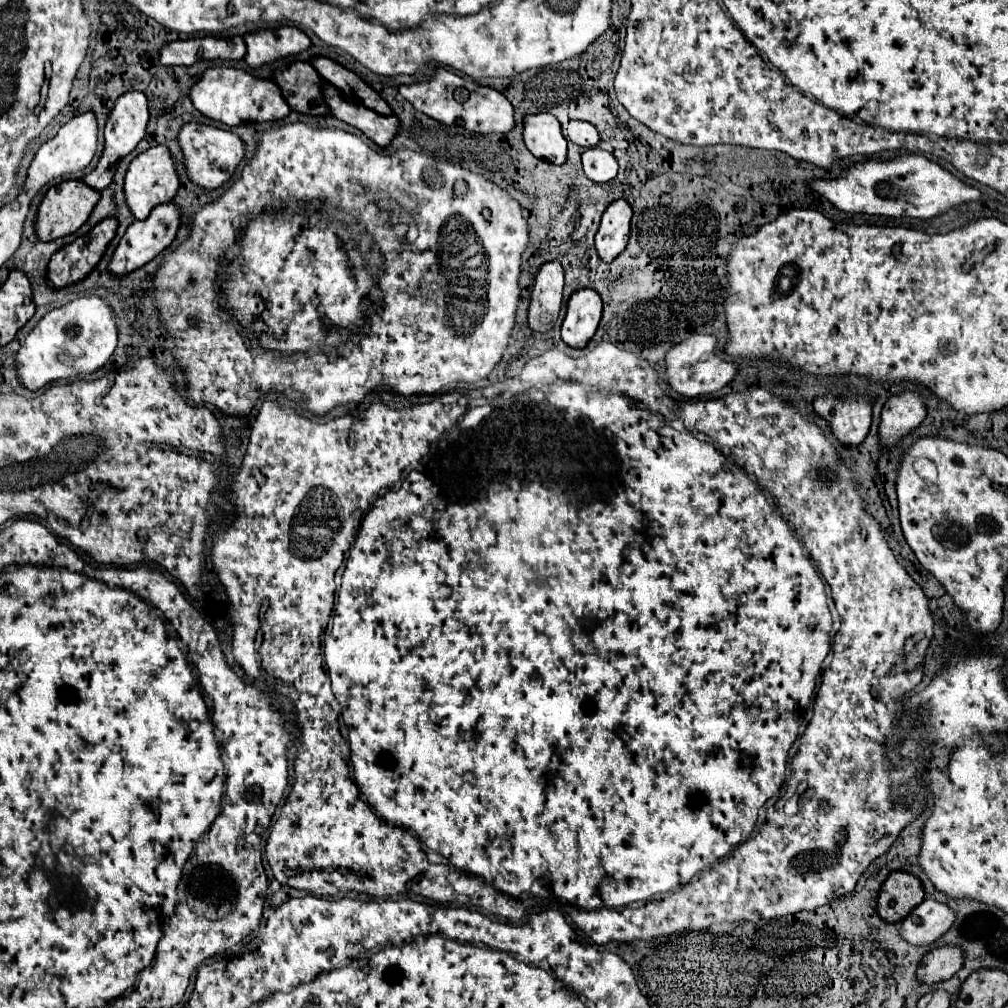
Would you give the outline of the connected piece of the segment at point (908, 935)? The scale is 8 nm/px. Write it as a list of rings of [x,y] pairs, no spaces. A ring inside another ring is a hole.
[[[925,899],[917,909],[913,909],[901,923],[903,941],[925,947],[937,941],[955,921],[955,913],[935,899]]]

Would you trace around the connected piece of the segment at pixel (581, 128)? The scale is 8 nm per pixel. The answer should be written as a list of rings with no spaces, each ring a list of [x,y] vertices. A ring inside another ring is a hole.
[[[569,121],[569,127],[567,127],[567,135],[569,139],[583,147],[583,149],[589,149],[589,147],[595,147],[599,143],[599,133],[597,129],[587,123],[587,121]]]

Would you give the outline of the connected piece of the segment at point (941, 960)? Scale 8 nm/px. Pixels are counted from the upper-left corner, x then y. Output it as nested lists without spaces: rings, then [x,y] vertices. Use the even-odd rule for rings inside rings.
[[[955,945],[931,949],[917,965],[917,979],[921,983],[941,983],[953,977],[963,965],[963,955]]]

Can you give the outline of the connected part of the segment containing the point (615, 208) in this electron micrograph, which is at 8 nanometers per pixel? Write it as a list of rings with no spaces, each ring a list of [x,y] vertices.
[[[625,199],[613,201],[601,219],[599,231],[595,235],[595,249],[601,261],[613,261],[627,245],[629,237],[629,221],[631,221],[631,207]]]

